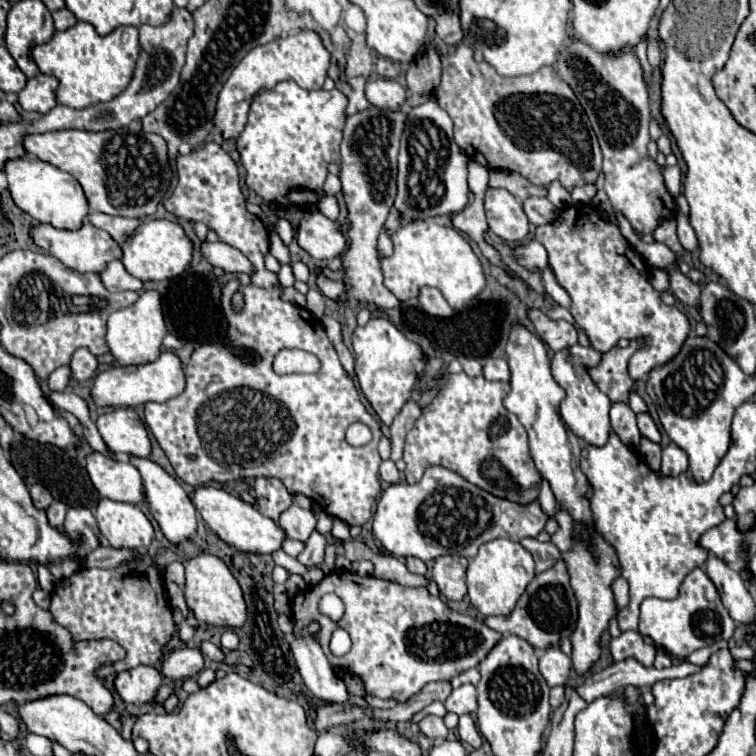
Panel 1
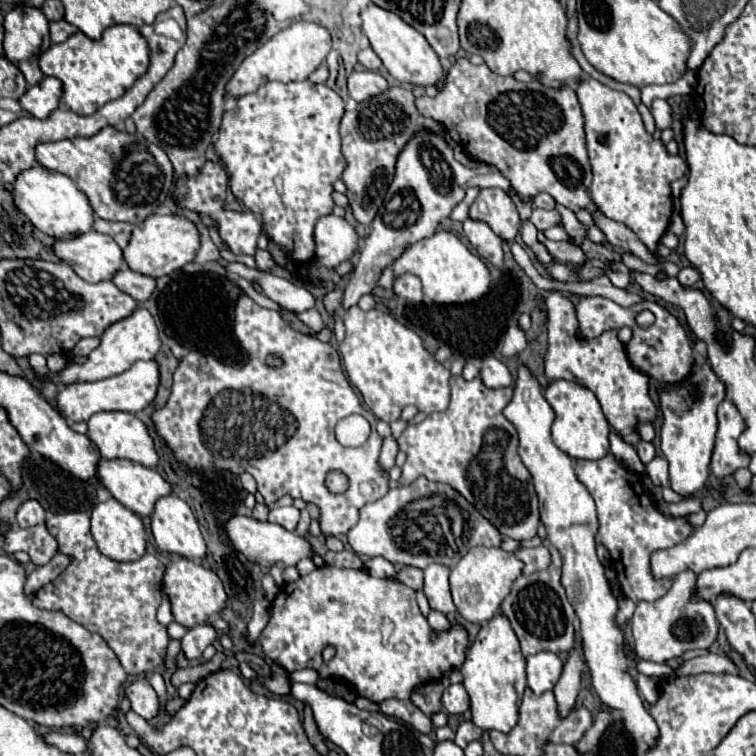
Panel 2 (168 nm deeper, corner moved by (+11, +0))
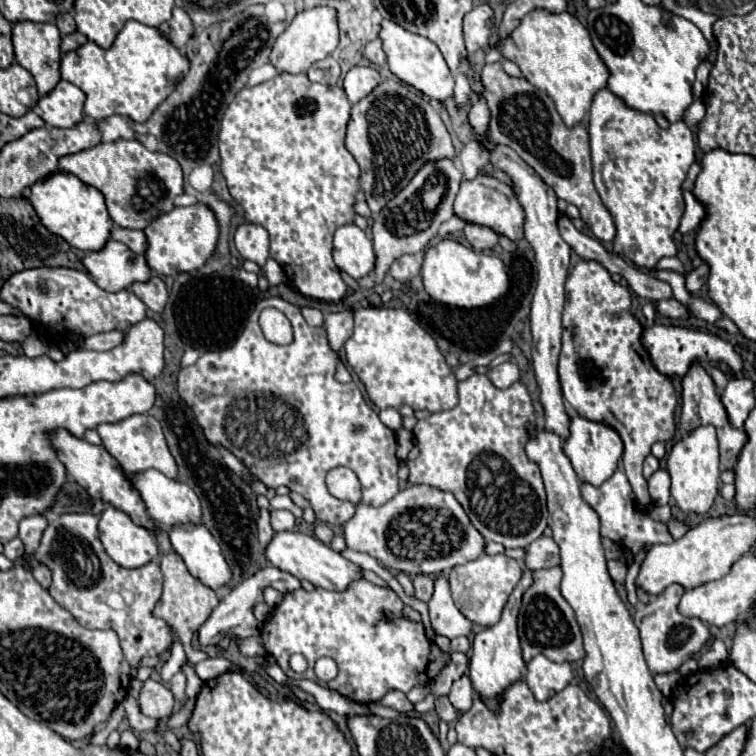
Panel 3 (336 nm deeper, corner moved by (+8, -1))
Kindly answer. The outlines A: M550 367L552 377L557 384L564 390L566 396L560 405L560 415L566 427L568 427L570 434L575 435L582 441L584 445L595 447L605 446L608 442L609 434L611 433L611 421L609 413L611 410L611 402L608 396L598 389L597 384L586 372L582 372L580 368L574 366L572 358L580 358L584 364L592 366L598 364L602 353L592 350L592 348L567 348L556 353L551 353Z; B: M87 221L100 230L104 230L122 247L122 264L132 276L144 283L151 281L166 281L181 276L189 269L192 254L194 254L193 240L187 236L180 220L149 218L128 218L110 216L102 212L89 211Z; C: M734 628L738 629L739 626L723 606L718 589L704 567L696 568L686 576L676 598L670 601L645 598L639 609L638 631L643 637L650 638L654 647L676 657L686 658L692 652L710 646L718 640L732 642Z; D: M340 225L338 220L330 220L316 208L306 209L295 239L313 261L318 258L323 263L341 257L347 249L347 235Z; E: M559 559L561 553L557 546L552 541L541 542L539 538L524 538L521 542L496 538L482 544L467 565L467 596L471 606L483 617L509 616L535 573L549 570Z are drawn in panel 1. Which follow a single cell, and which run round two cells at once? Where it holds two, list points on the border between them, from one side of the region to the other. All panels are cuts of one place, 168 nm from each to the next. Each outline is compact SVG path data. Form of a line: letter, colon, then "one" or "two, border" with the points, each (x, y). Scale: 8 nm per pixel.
A: one
B: two, border (142, 220), (135, 230), (120, 244)
C: one
D: one
E: two, border (518, 543), (531, 555), (535, 572)

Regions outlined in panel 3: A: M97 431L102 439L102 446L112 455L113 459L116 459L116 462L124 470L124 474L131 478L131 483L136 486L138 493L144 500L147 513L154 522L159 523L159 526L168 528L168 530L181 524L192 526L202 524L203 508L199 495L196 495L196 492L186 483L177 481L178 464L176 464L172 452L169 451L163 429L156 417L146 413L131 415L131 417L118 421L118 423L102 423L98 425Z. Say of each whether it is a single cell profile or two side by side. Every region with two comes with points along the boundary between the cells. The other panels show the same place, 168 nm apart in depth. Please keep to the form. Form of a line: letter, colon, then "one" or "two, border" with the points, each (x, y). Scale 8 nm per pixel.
A: two, border (130, 477), (148, 468), (155, 468), (170, 478), (176, 479)

